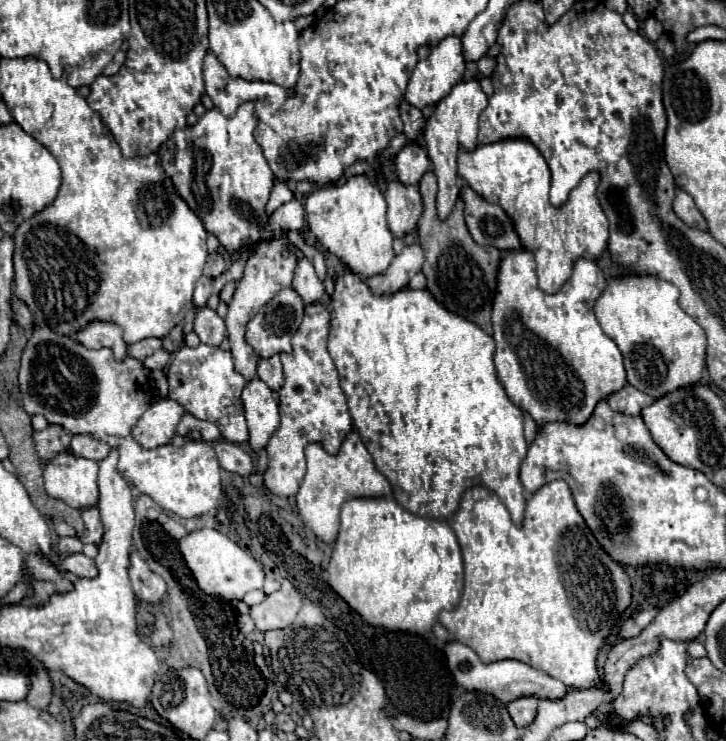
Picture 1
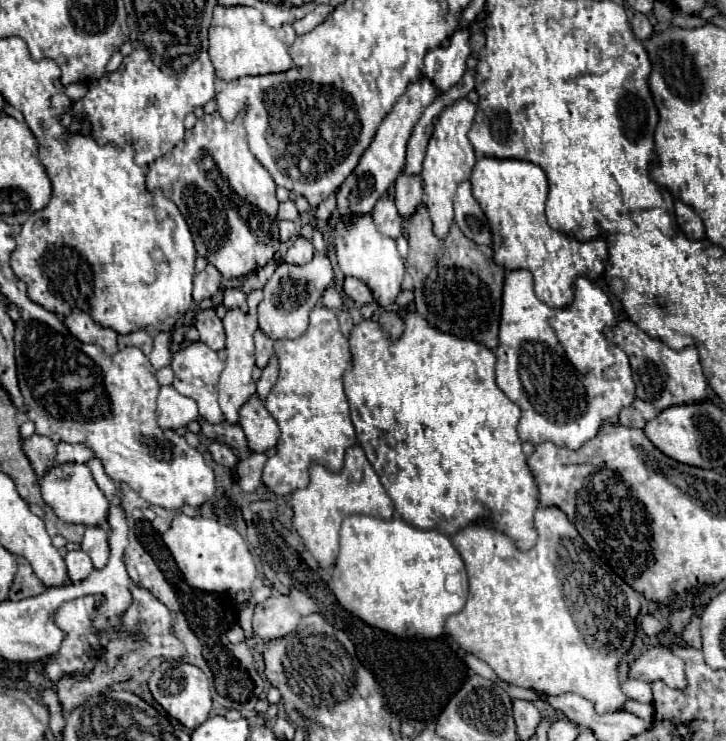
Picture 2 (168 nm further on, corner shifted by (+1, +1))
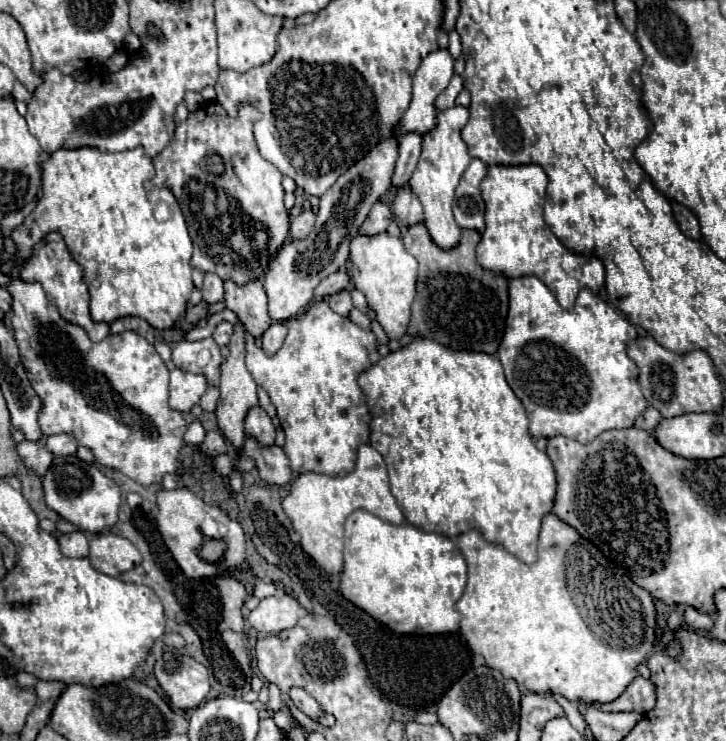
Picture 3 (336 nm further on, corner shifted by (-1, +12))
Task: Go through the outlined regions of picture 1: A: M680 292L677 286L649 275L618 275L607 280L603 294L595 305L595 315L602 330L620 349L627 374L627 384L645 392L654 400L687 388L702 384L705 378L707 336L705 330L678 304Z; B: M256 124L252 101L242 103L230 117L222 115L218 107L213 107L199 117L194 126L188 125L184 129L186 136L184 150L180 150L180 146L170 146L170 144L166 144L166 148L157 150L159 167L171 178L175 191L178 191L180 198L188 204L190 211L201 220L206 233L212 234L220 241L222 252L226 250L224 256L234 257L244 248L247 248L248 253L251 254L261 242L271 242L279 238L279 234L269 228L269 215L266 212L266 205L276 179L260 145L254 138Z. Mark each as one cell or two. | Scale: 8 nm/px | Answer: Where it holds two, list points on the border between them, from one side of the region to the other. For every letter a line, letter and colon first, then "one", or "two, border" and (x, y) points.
A: one
B: one

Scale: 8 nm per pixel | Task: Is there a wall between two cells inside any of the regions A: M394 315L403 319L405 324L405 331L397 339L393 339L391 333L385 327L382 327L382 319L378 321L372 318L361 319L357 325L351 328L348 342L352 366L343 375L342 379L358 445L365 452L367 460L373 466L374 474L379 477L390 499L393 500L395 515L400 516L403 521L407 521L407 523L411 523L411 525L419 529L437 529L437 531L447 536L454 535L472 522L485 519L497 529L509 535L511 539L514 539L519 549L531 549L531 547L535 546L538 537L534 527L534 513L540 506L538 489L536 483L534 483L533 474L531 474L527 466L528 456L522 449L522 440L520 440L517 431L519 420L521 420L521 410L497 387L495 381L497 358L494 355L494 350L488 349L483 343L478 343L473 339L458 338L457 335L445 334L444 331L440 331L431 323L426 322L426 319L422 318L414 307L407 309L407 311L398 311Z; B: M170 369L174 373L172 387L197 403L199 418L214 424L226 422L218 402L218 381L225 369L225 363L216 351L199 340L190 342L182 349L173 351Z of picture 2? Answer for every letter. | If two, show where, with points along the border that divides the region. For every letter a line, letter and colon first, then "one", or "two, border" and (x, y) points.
A: one
B: one

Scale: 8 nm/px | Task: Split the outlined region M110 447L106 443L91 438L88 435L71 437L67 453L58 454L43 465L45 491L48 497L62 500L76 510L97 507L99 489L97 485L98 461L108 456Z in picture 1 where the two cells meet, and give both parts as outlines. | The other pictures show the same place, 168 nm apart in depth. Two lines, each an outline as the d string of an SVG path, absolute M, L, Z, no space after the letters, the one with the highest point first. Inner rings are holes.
M77 435L71 437L70 447L67 453L94 461L103 460L108 456L110 447L106 443L91 438L88 435Z
M62 453L43 465L48 497L62 500L76 510L97 507L98 461Z

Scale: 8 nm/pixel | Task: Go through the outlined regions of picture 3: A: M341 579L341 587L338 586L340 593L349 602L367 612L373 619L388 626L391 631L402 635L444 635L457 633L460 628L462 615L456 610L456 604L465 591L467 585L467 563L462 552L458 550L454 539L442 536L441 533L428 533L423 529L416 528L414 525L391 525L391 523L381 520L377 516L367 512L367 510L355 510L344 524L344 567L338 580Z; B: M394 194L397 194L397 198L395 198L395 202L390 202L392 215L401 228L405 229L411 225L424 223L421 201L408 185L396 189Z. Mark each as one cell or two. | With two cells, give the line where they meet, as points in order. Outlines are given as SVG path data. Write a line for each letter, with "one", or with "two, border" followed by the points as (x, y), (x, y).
A: one
B: one

